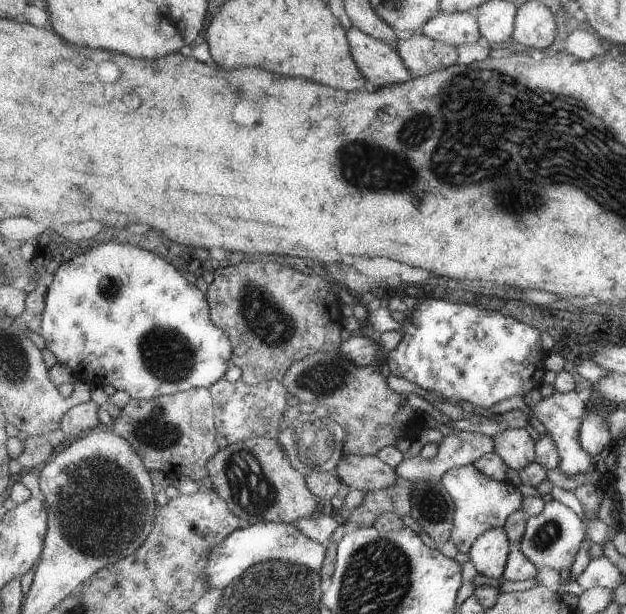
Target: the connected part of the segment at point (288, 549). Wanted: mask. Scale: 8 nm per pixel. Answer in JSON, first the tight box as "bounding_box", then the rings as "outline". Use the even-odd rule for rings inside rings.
{"bounding_box":[207,522,327,589],"outline":[[[272,522],[249,524],[248,527],[238,529],[219,543],[213,551],[209,563],[207,563],[207,585],[217,589],[227,587],[231,581],[239,579],[241,573],[245,573],[251,565],[259,561],[271,561],[273,558],[285,559],[315,571],[321,572],[327,559],[327,544],[315,539],[309,539],[303,531],[292,525],[273,525]]]}

